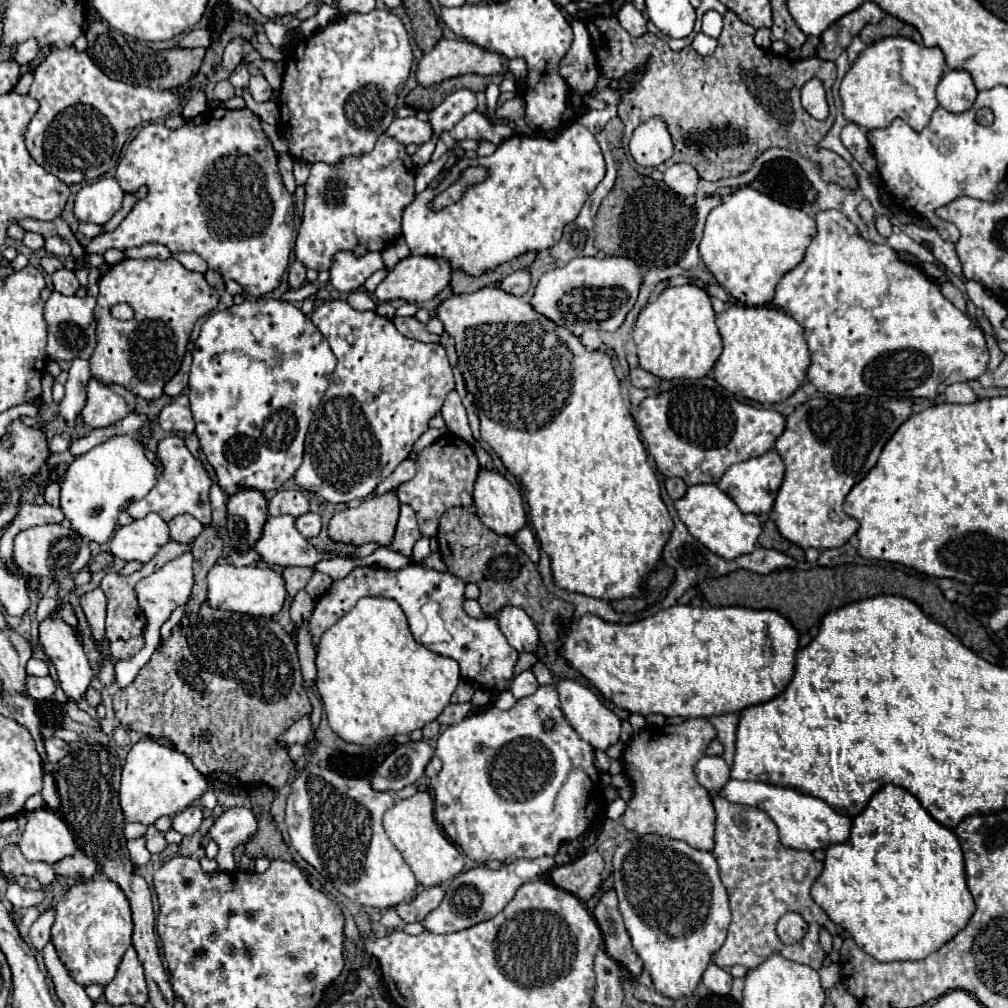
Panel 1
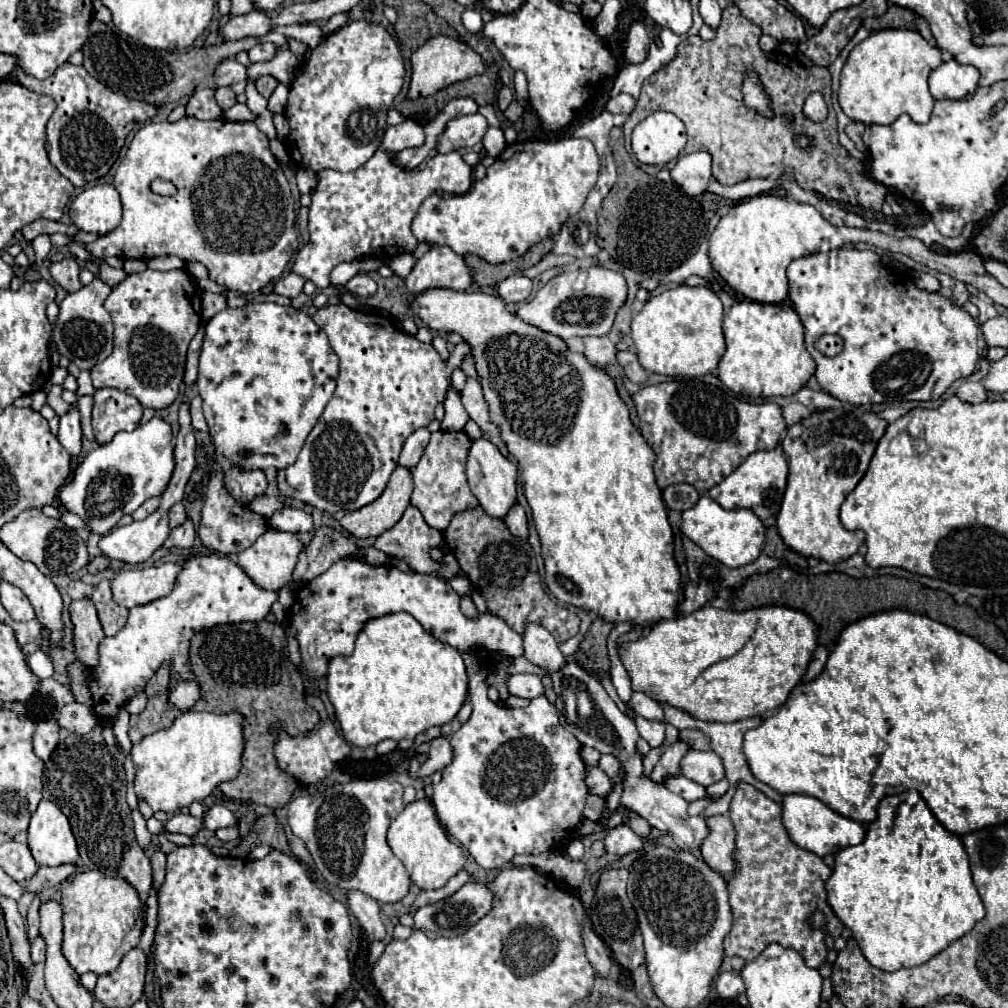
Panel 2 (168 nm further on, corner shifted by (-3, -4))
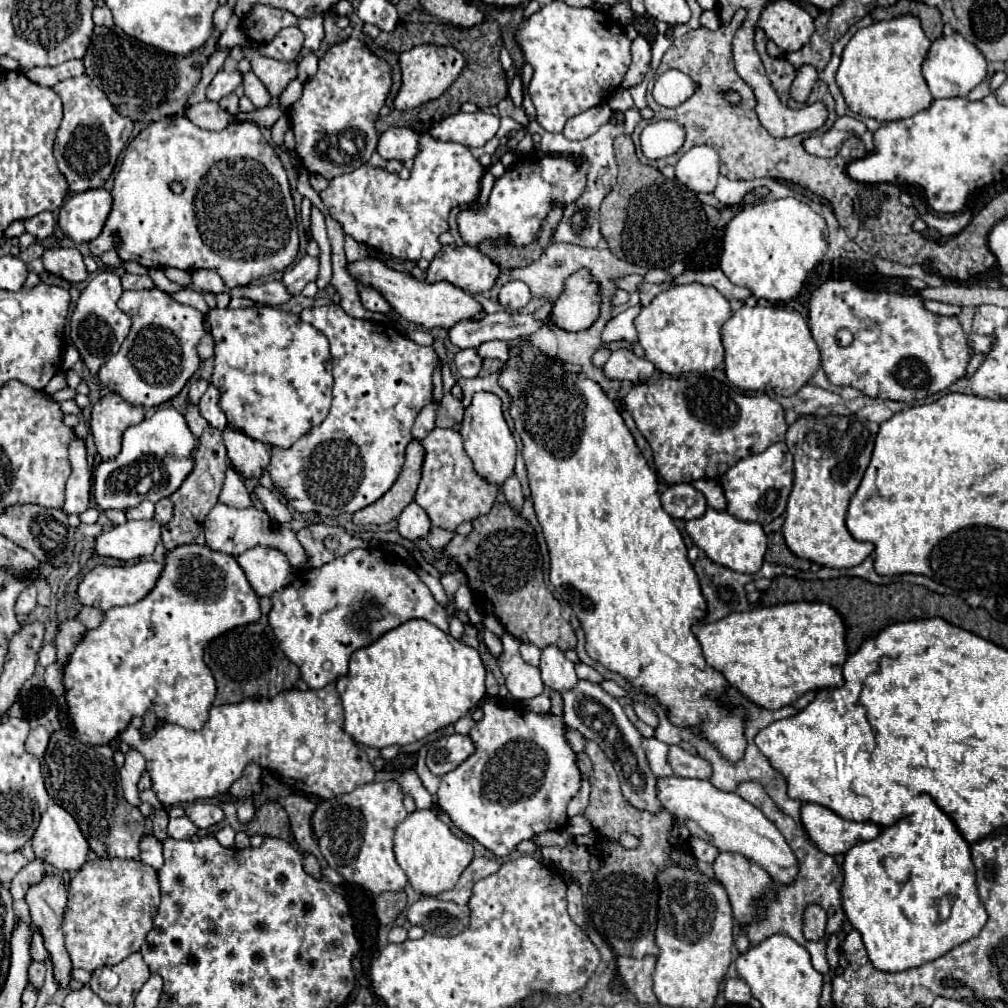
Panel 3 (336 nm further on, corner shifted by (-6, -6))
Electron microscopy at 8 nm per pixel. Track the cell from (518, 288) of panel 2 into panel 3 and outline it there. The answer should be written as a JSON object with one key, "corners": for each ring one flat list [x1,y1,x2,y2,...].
{"corners":[[509,281,499,291,499,303,509,309,523,309,531,301,531,291,523,281]]}

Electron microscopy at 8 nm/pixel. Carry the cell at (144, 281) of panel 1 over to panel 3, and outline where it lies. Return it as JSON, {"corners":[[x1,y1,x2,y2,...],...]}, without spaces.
{"corners":[[161,289,125,291,119,307,131,315,133,325,121,349,101,365,99,379,131,405,157,407,173,399,201,363,197,345,207,335,203,313,173,301]]}

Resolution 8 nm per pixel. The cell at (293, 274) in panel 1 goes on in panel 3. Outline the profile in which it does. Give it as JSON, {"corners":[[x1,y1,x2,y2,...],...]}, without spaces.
{"corners":[[267,281,261,285,241,285,231,289,229,293,231,297,247,297,257,305,271,305,271,307,277,307,291,299,287,289,283,289,281,281]]}

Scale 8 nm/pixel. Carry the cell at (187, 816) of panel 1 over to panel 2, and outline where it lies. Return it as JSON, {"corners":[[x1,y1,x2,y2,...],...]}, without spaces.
{"corners":[[186,811,184,813,176,813,174,817,168,819,164,829,170,831,170,833,182,833,182,835,194,837,202,829,202,819,196,819,190,813,186,813]]}

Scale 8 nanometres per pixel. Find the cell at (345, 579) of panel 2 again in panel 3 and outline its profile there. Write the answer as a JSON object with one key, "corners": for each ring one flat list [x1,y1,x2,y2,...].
{"corners":[[353,549,347,555,337,557,317,569,299,571,285,589,279,589,271,595,271,601,273,607,269,611,269,627,273,629,287,659,301,669,301,677,311,689,321,689,347,675,347,665,353,651,375,643,381,635,403,625,405,621,425,619,439,629,449,631,449,615,459,610,467,611,473,606,471,590,463,583,455,593,455,603,451,603,447,609,441,607,419,575,407,567,401,557,385,549]]}

